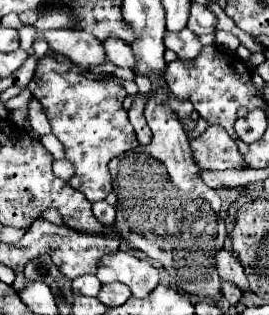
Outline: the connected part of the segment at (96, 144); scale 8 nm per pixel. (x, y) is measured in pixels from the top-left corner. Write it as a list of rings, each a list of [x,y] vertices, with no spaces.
[[[47,51],[37,59],[35,79],[31,79],[27,89],[41,101],[53,135],[63,143],[65,159],[75,167],[75,175],[67,183],[85,193],[91,203],[105,199],[113,191],[107,163],[139,145],[135,129],[123,109],[123,99],[127,97],[125,87],[121,83],[83,77],[71,59]]]

